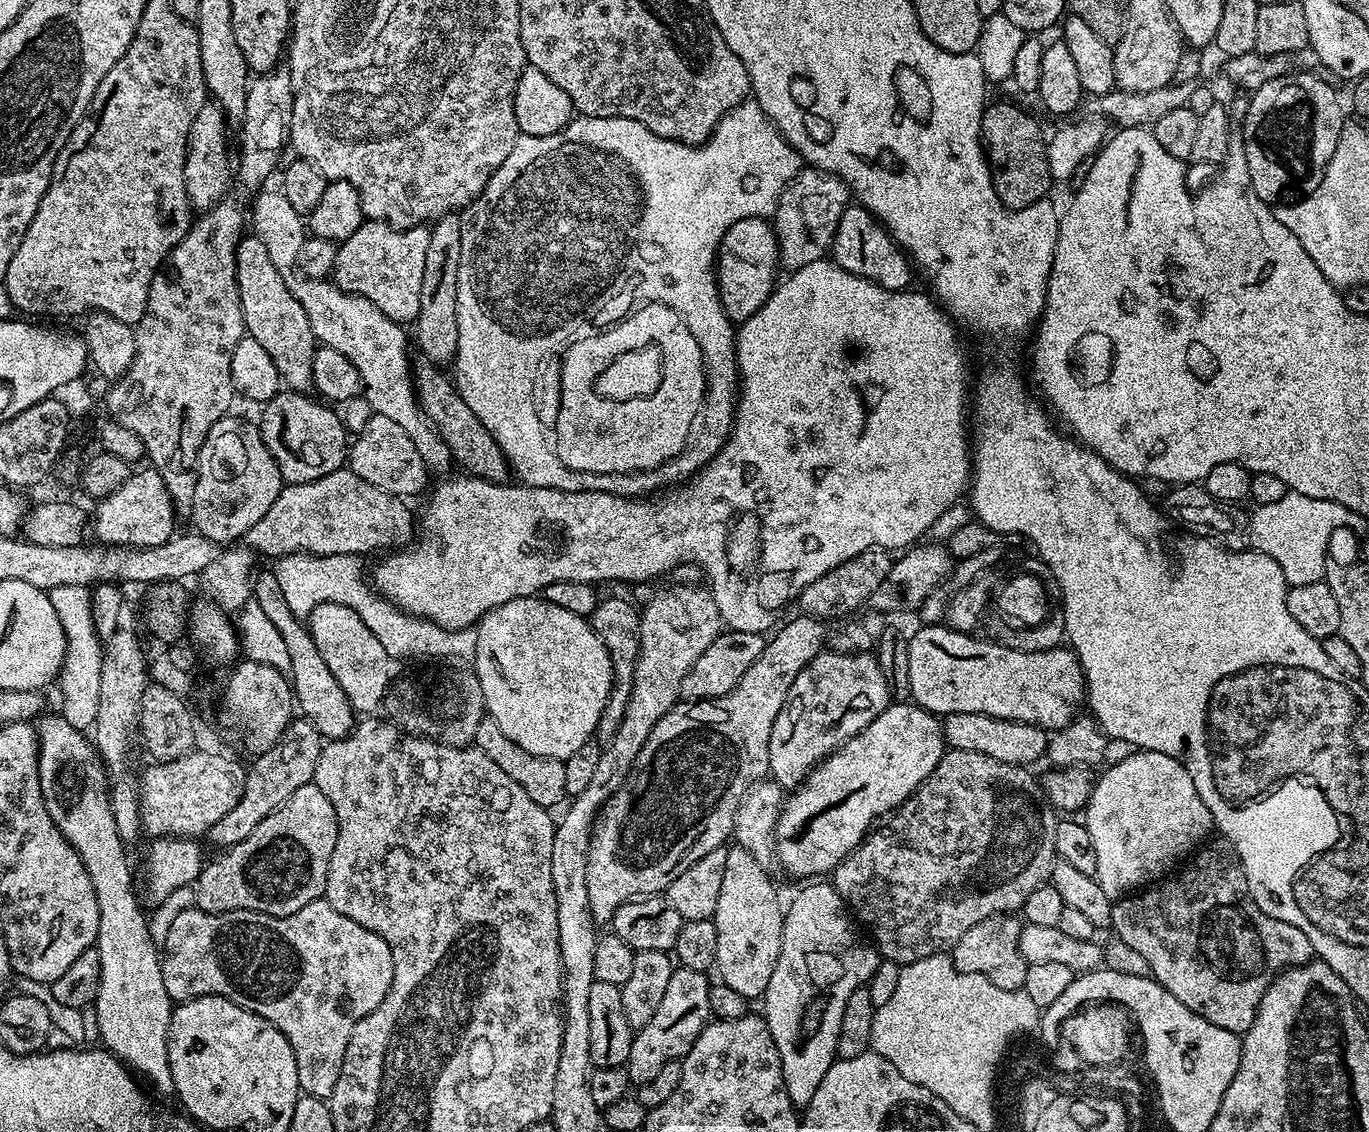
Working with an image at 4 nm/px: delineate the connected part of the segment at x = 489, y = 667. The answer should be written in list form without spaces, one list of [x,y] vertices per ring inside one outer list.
[[[523,596],[486,613],[475,625],[474,635],[478,638],[474,671],[482,686],[484,707],[487,715],[492,716],[494,722],[498,722],[498,726],[502,726],[502,734],[506,734],[506,738],[510,738],[510,742],[518,742],[518,746],[522,746],[522,750],[530,750],[530,754],[565,761],[570,754],[574,754],[574,750],[578,750],[578,746],[582,746],[595,737],[598,718],[602,718],[602,706],[606,706],[606,698],[610,694],[612,663],[602,638],[598,638],[598,634],[592,629],[591,623],[585,617],[570,614],[570,610],[562,610],[562,606],[554,606],[546,599],[536,596]]]

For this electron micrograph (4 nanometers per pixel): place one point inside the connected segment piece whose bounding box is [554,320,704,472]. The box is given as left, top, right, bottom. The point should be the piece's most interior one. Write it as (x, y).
(593, 434)

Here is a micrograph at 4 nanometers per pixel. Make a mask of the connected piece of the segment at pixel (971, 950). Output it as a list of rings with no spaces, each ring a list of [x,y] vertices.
[[[999,912],[996,916],[982,918],[982,922],[978,922],[978,926],[970,926],[970,930],[966,930],[950,950],[953,966],[966,974],[982,974],[982,978],[990,978],[998,990],[1021,991],[1029,966],[1022,958],[1022,950],[1018,950],[1021,927],[1021,917],[1016,914]]]

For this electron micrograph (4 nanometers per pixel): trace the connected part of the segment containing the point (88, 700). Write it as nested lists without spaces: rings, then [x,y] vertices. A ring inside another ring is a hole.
[[[62,585],[47,593],[50,606],[54,606],[58,622],[62,622],[62,630],[68,639],[64,664],[58,677],[61,696],[58,712],[66,718],[66,722],[70,722],[70,726],[88,730],[95,725],[98,714],[98,690],[101,689],[103,660],[102,640],[96,634],[92,617],[92,592],[87,587]]]

